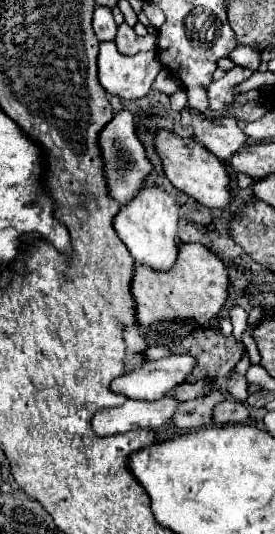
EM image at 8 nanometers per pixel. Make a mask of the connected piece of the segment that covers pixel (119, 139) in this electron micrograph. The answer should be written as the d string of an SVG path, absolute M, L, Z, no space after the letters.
M122 109L112 117L112 121L98 135L98 147L100 147L100 157L104 161L104 175L110 197L116 199L120 205L128 205L146 187L146 179L154 169L142 141L136 135L132 111Z

